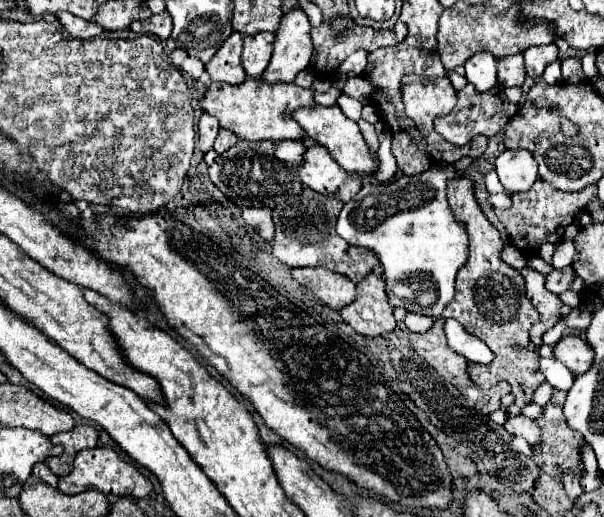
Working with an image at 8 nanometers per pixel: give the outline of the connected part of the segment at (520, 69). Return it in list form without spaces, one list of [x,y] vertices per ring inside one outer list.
[[[509,55],[509,59],[499,59],[497,61],[497,79],[499,85],[503,87],[515,87],[523,85],[525,81],[525,65],[523,65],[523,55]]]

